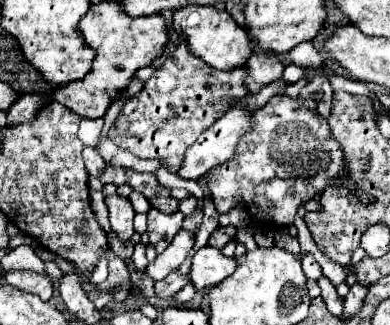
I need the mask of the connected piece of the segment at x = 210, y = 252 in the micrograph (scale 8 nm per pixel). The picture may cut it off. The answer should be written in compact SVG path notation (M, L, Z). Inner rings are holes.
M204 246L200 248L192 258L192 270L190 270L190 282L196 286L196 290L214 286L222 282L222 278L234 274L236 256L224 256L220 248Z

